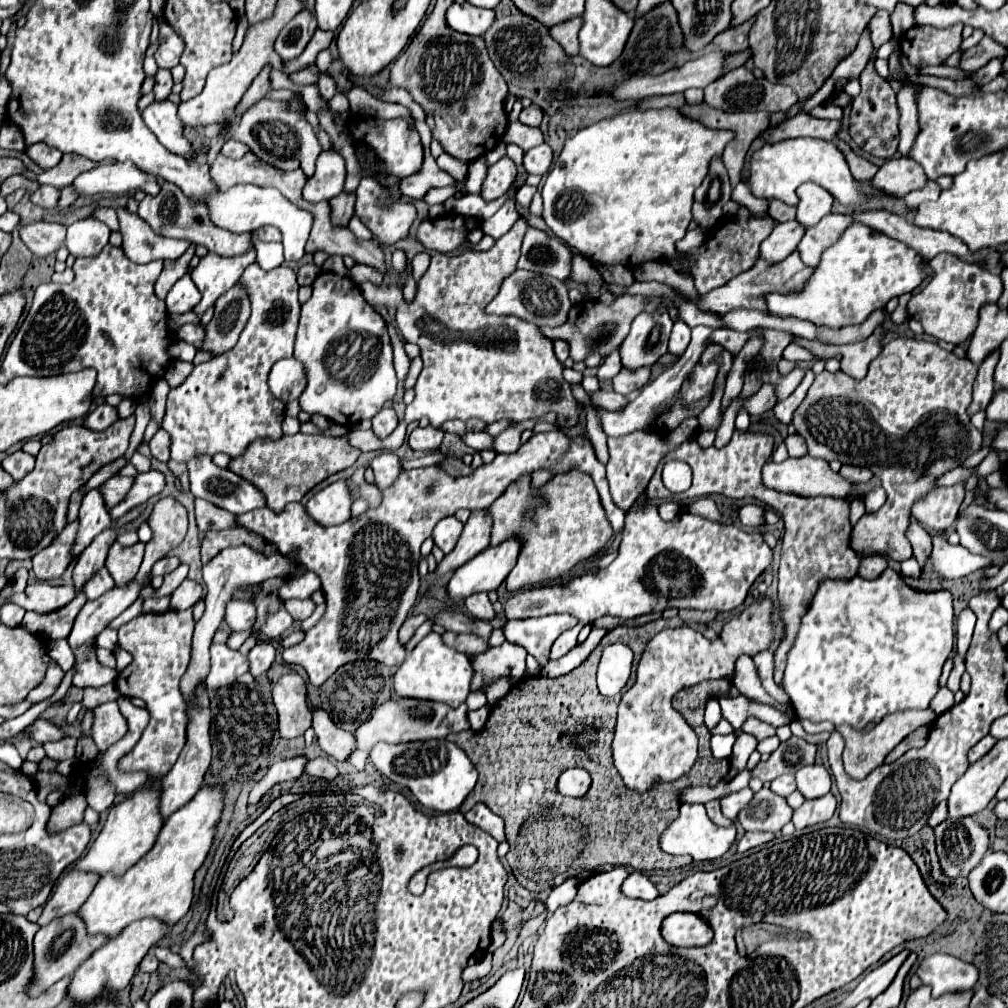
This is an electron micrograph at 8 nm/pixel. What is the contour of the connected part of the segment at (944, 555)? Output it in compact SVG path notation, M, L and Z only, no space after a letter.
M936 536L928 564L938 574L942 574L946 578L960 578L960 576L968 576L976 570L992 566L992 560L982 558L980 555L970 554L960 544L948 544L944 536Z

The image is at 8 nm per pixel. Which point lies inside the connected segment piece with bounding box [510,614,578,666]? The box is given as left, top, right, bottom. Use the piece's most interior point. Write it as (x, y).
(537, 635)

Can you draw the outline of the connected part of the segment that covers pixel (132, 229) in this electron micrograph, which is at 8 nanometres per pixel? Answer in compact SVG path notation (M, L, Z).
M118 208L120 232L124 236L122 250L136 264L148 264L152 260L176 260L188 248L190 240L172 240L160 234L154 234L146 222L140 222L136 214L130 214L128 208Z

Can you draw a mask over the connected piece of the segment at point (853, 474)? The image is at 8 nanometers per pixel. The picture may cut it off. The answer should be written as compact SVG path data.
M842 466L842 468L840 468L840 476L846 478L846 480L850 480L850 482L860 484L860 482L868 482L874 474L872 474L872 470L868 470L868 468L860 468L860 466Z

